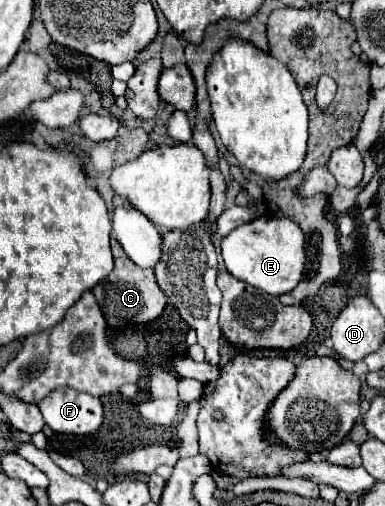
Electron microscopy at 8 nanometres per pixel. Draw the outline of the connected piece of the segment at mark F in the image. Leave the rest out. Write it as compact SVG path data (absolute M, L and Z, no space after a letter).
M54 388L38 408L46 426L58 434L96 432L104 414L100 398L74 388Z

